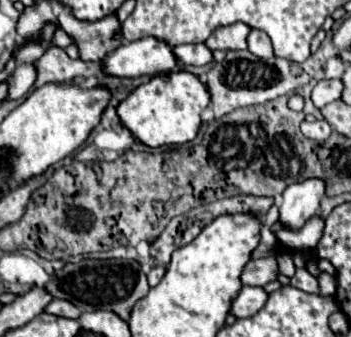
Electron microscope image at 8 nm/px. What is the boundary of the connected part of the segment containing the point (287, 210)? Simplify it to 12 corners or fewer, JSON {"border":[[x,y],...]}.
{"border":[[319,180],[289,186],[279,222],[299,230],[319,210],[325,186]]}

